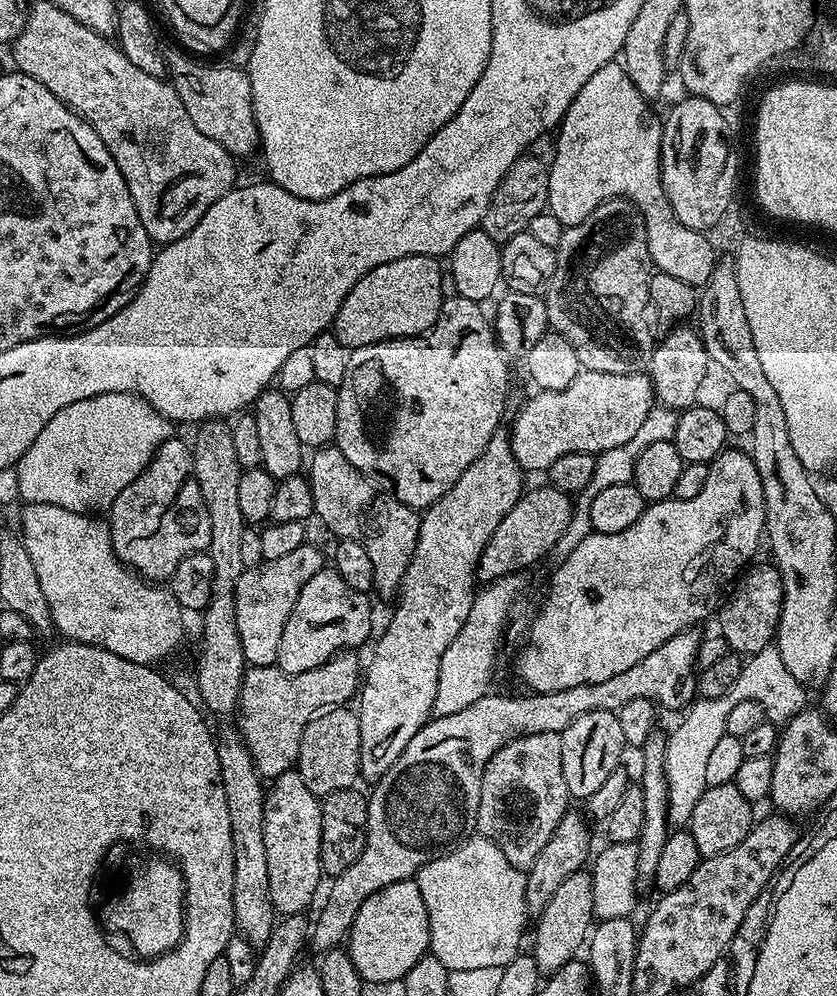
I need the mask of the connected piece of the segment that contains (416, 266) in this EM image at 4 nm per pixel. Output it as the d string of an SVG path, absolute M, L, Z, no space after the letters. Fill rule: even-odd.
M407 256L394 262L386 262L370 270L346 294L334 321L336 336L349 350L383 340L398 340L405 336L418 336L436 324L440 313L440 268L431 256Z

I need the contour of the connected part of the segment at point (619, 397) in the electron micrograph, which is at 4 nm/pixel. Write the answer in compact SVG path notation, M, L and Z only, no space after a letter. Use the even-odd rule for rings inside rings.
M581 370L562 390L535 393L520 408L516 421L510 427L512 453L525 473L540 472L543 468L551 466L555 460L563 456L575 457L577 454L599 454L610 450L614 446L622 446L629 438L634 438L642 422L646 422L646 414L654 407L654 393L652 390L652 377L644 372L631 372L630 374L602 374L601 372L586 372Z

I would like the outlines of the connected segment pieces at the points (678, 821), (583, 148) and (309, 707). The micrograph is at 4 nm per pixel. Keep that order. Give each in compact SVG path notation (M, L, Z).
M769 646L751 653L741 663L738 679L734 686L722 694L722 698L713 700L697 699L690 710L683 713L680 725L673 732L667 733L666 746L666 786L668 787L668 823L672 826L687 825L688 819L694 814L694 806L698 806L698 798L707 790L706 761L718 738L726 735L726 714L730 709L738 706L738 702L758 702L764 711L765 721L769 724L783 726L794 714L806 707L806 689L803 684L786 670L782 663L782 654L778 654L775 646Z
M613 62L602 66L582 90L570 102L564 119L558 125L560 137L556 140L556 153L550 159L548 170L548 207L547 211L558 218L566 226L582 222L598 205L607 200L629 200L642 214L646 222L646 238L648 253L655 271L671 274L674 278L682 278L682 282L693 286L702 286L716 269L718 255L712 249L709 238L703 232L682 226L670 206L670 198L666 198L666 190L660 177L660 133L661 117L652 113L653 105L640 93L638 86L630 82L623 63Z
M345 650L336 653L322 666L314 666L314 670L306 670L298 674L284 672L278 666L273 667L249 667L244 673L244 681L240 687L240 703L238 705L238 731L244 738L244 744L250 750L254 758L254 766L258 774L268 782L275 781L277 776L284 772L291 772L297 767L300 759L300 743L302 734L309 722L319 713L337 706L349 703L348 699L357 695L362 683L362 660L356 657L357 653Z

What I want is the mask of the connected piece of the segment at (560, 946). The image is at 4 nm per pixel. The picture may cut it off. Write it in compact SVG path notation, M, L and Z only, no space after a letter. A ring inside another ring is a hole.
M581 870L570 874L554 891L545 908L538 915L536 924L536 941L530 948L530 954L541 977L547 978L552 973L562 970L570 961L577 959L576 952L585 947L586 941L594 927L594 894L592 893L591 871Z

